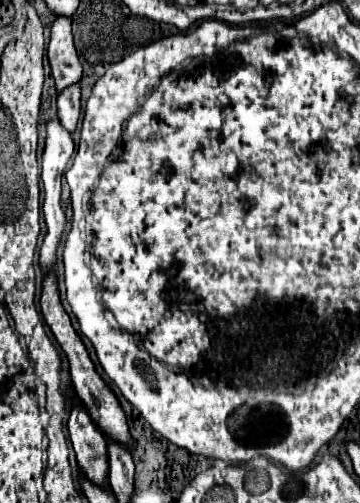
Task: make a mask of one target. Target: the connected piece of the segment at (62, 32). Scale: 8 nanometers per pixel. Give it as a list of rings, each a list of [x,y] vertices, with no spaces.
[[[57,16],[57,20],[53,22],[47,56],[53,68],[53,78],[59,92],[81,80],[81,62],[73,46],[71,18]]]

